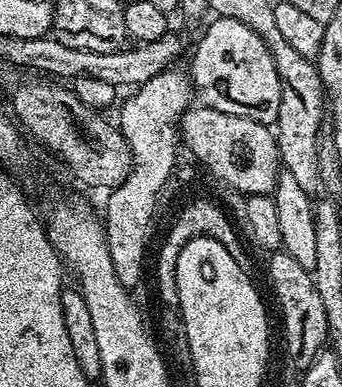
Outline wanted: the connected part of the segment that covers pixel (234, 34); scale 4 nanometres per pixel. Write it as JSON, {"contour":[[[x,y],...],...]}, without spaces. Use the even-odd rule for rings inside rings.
{"contour":[[[220,17],[212,20],[195,47],[189,70],[189,78],[198,98],[200,95],[206,106],[221,113],[274,124],[281,103],[282,82],[266,42],[254,29],[239,20]]]}

